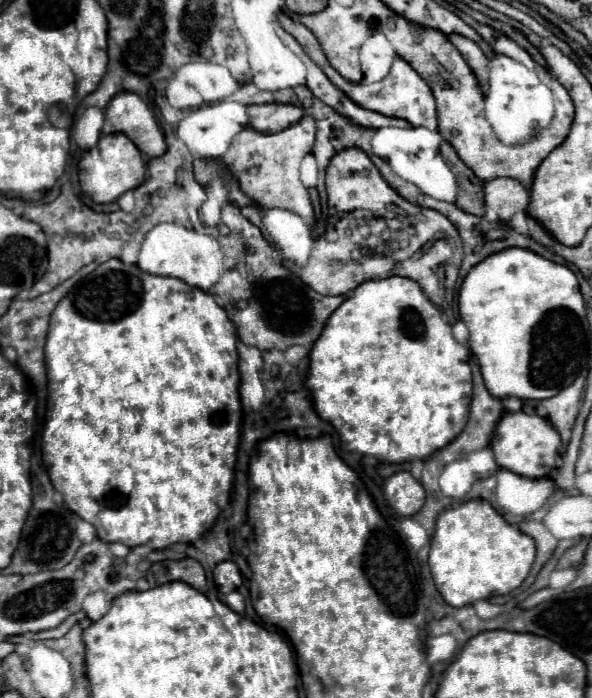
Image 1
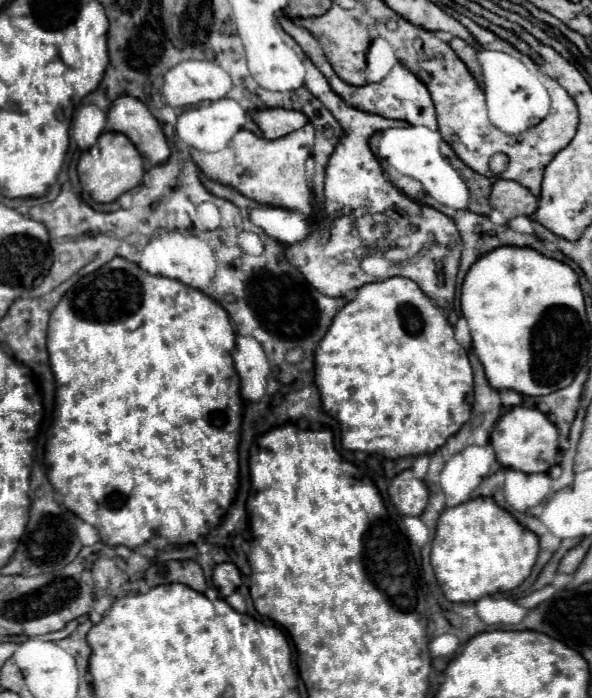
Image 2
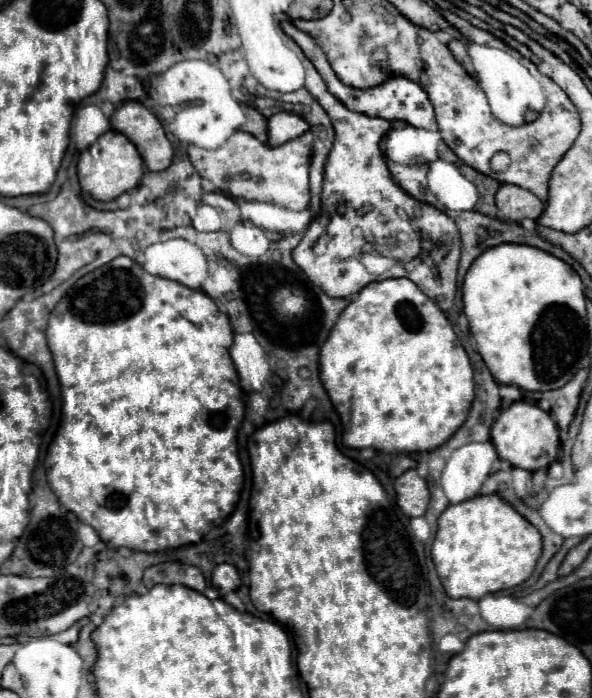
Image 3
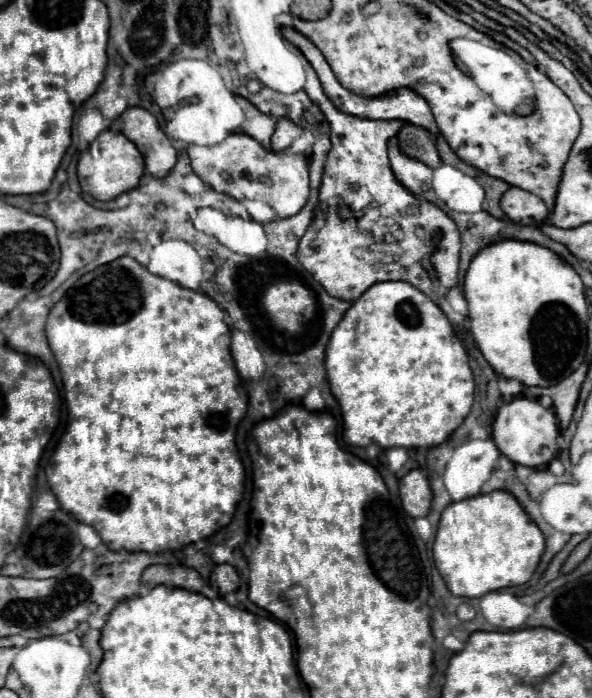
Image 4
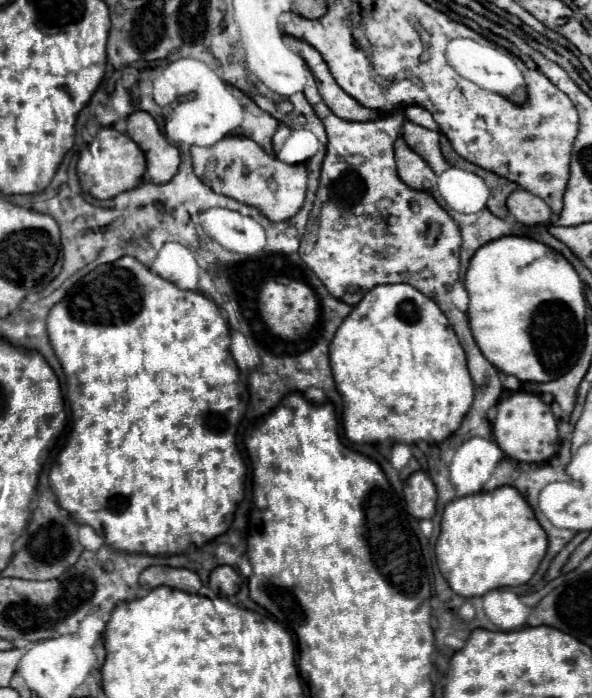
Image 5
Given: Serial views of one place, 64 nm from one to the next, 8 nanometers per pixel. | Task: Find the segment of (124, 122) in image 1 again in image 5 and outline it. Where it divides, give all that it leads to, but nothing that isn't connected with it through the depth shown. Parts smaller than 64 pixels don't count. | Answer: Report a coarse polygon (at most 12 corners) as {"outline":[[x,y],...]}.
{"outline":[[148,112],[126,118],[126,134],[146,156],[146,178],[156,184],[178,172],[178,148]]}

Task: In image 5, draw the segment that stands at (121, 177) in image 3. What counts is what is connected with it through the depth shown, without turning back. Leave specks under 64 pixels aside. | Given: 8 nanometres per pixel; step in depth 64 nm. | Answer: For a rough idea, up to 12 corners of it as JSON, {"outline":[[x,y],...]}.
{"outline":[[100,128],[76,170],[108,200],[140,184],[146,160],[134,140]]}

